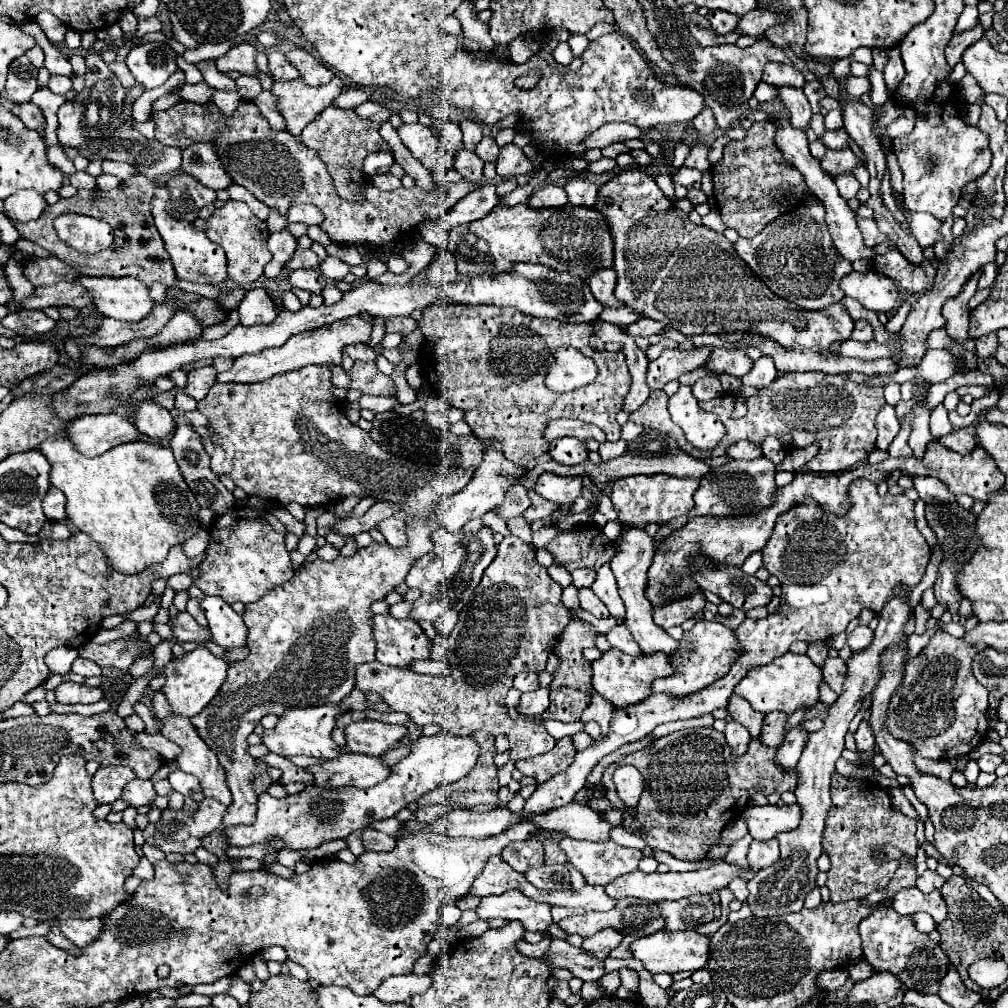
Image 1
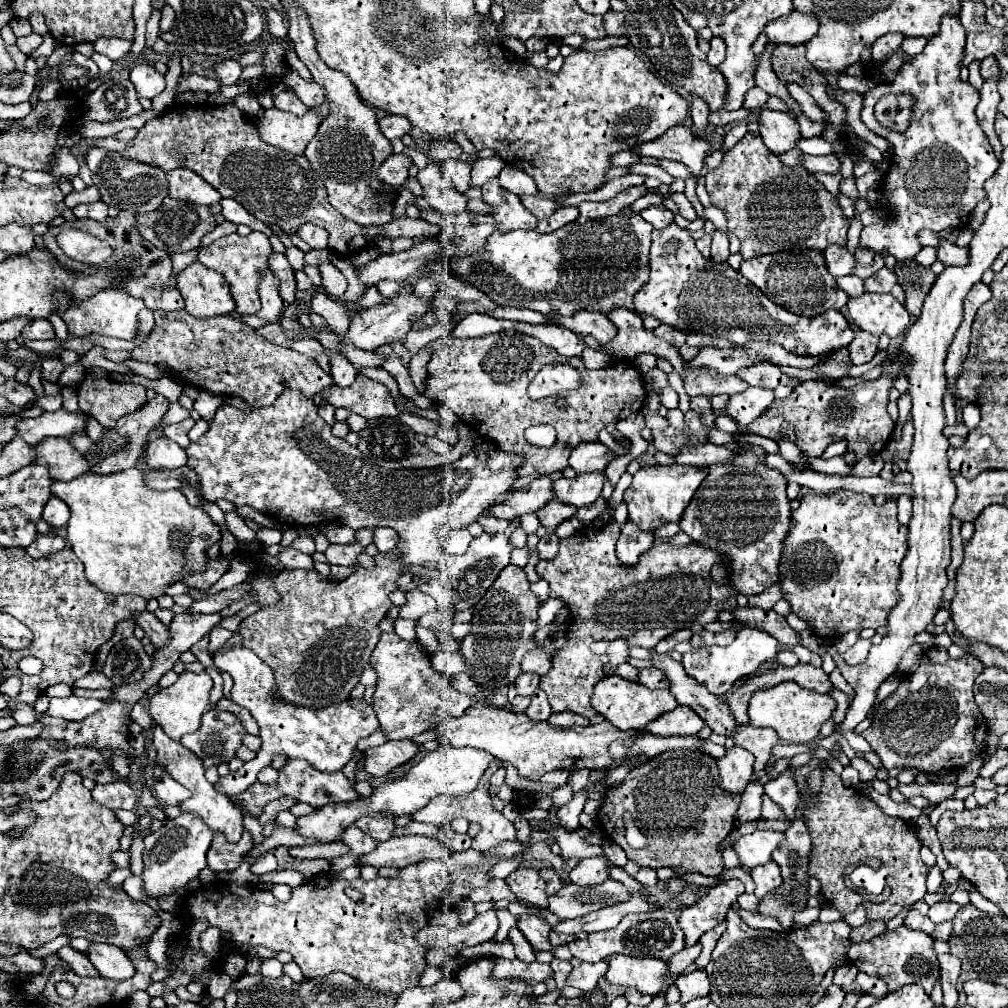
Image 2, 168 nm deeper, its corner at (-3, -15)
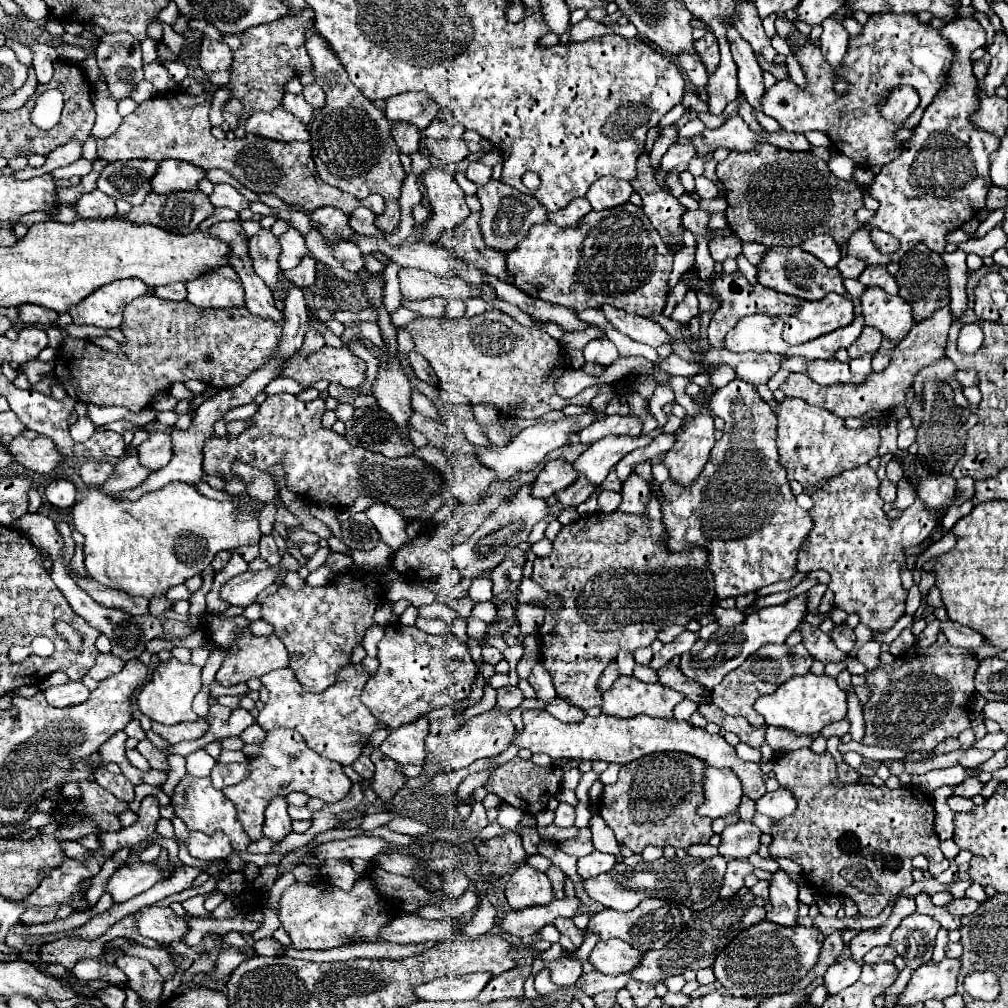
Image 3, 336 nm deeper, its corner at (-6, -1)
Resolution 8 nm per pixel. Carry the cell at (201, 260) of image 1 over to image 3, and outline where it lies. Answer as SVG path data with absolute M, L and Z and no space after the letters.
M231 267L205 273L187 283L187 301L195 307L245 307L239 275Z

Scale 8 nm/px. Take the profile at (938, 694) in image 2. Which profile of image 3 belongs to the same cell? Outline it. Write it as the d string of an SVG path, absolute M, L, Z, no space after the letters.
M933 643L927 649L911 647L901 653L895 663L865 671L865 687L871 689L871 697L863 705L865 737L861 743L931 751L941 741L957 737L963 729L971 727L969 711L975 693L973 675L977 665L979 663L965 649L949 643Z

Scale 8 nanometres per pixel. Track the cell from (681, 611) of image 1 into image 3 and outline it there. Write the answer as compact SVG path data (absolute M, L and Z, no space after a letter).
M667 625L665 629L661 629L659 633L657 633L657 639L661 641L661 643L671 643L679 633L683 633L685 631L685 627L679 627L679 625Z

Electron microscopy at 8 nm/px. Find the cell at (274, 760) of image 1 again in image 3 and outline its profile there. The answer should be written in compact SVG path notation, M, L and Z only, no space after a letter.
M277 797L269 803L265 811L265 825L263 825L263 835L269 837L271 841L281 841L287 833L291 833L291 817L287 813L287 803L285 797Z

